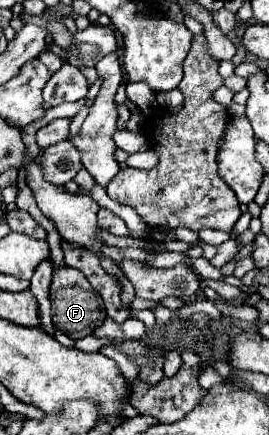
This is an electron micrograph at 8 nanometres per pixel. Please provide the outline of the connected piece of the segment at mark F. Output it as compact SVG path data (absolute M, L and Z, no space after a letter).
M60 266L54 270L52 284L50 284L50 302L52 302L54 326L74 340L92 334L106 318L104 302L102 302L100 294L90 286L90 282L86 280L86 276L80 270L74 270L68 266Z

